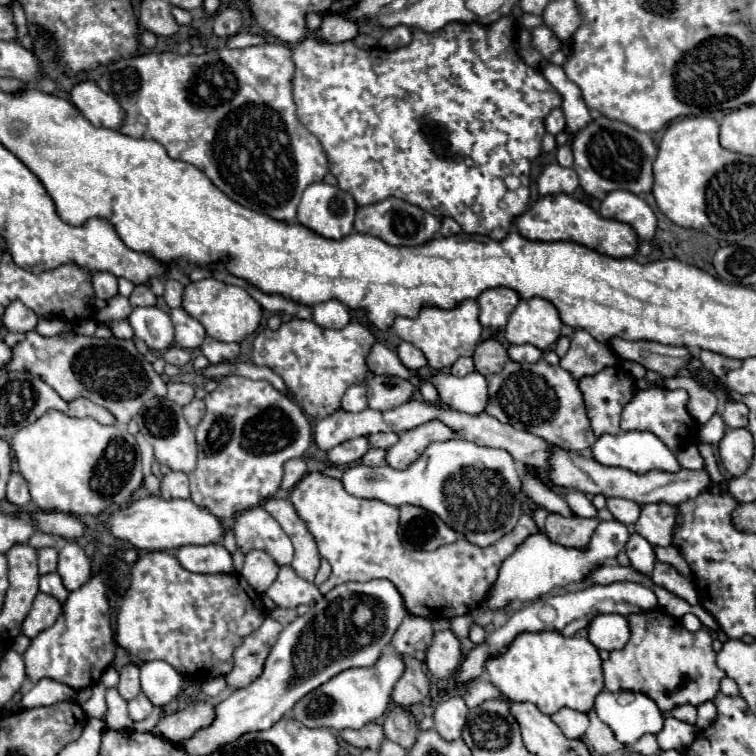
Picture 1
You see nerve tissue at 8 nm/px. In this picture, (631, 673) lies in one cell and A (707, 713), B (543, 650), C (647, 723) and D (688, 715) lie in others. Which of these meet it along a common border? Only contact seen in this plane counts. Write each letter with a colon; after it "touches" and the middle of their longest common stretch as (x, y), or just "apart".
A: touches (704, 700)
B: touches (602, 676)
C: touches (639, 692)
D: touches (683, 704)

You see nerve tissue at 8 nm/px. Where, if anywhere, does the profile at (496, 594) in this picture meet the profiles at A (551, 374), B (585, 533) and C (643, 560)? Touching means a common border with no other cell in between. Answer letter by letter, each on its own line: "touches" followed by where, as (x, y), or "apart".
A: apart
B: touches (564, 544)
C: touches (627, 540)

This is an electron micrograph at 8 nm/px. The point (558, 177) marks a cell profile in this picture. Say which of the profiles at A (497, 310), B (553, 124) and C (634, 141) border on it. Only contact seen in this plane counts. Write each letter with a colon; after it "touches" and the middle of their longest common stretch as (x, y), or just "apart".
A: apart
B: apart
C: touches (577, 176)

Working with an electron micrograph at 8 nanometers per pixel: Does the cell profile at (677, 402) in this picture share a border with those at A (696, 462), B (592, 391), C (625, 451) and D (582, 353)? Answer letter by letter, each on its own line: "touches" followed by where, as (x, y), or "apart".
A: touches (684, 447)
B: touches (622, 411)
C: touches (655, 436)
D: apart

